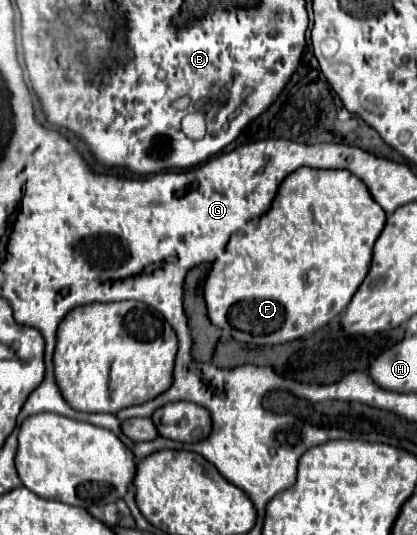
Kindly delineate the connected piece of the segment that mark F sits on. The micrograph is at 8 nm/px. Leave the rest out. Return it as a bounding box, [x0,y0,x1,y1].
[203,169,385,347]

